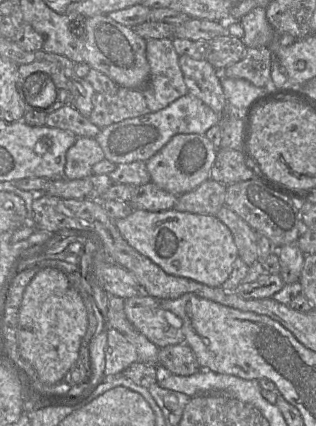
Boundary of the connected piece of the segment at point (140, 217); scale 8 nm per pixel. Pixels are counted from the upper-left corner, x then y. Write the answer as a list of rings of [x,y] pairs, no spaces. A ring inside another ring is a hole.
[[[134,210],[126,218],[113,221],[127,241],[169,275],[185,277],[210,287],[221,287],[227,280],[238,250],[229,228],[215,215],[181,212]]]

